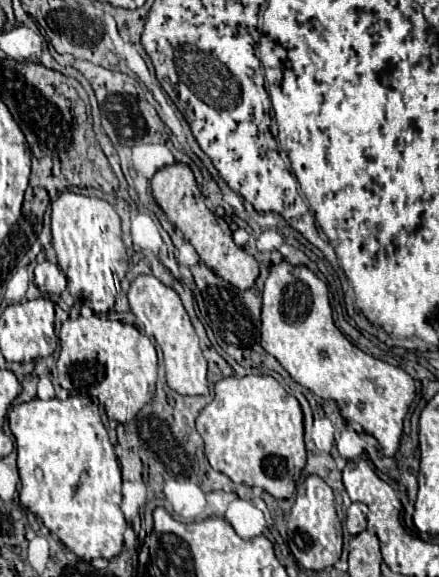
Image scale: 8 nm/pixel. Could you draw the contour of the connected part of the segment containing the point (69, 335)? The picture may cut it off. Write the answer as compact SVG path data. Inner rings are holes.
M106 316L77 317L63 323L59 333L61 353L57 381L71 395L99 399L107 417L119 423L131 421L155 395L157 355L153 343L133 325L111 321Z

